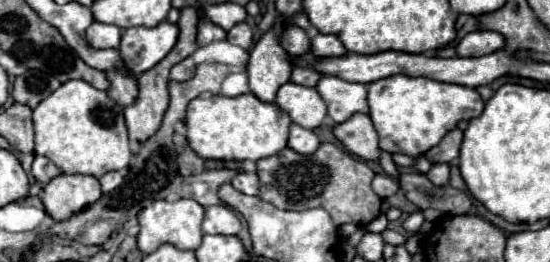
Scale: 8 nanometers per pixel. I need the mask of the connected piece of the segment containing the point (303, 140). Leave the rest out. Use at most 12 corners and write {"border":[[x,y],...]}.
{"border":[[291,125],[289,143],[301,155],[313,155],[319,139],[313,131]]}

